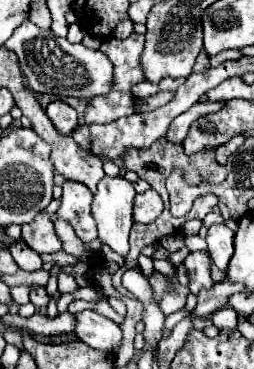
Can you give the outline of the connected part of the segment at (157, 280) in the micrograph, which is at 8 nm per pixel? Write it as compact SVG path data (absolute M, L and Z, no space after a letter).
M154 273L154 275L150 277L150 283L152 283L152 289L154 289L154 293L156 293L156 299L160 301L162 295L166 293L166 289L168 289L168 281L166 281L166 277L160 275L160 273Z

